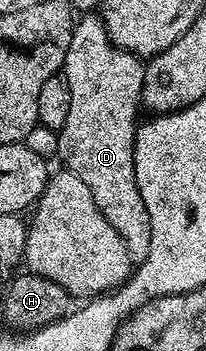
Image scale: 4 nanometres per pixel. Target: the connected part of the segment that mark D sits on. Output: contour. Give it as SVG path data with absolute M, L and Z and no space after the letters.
M83 16L74 23L69 46L65 52L65 60L61 71L67 79L69 96L69 116L65 116L65 124L58 130L58 157L63 157L62 165L73 171L89 188L101 216L113 224L113 228L125 240L125 248L129 248L132 263L138 264L149 256L149 240L151 239L151 217L145 208L145 200L141 200L141 192L137 188L135 175L135 113L141 110L140 102L143 92L144 59L122 50L111 43L107 35L107 26L102 17Z

